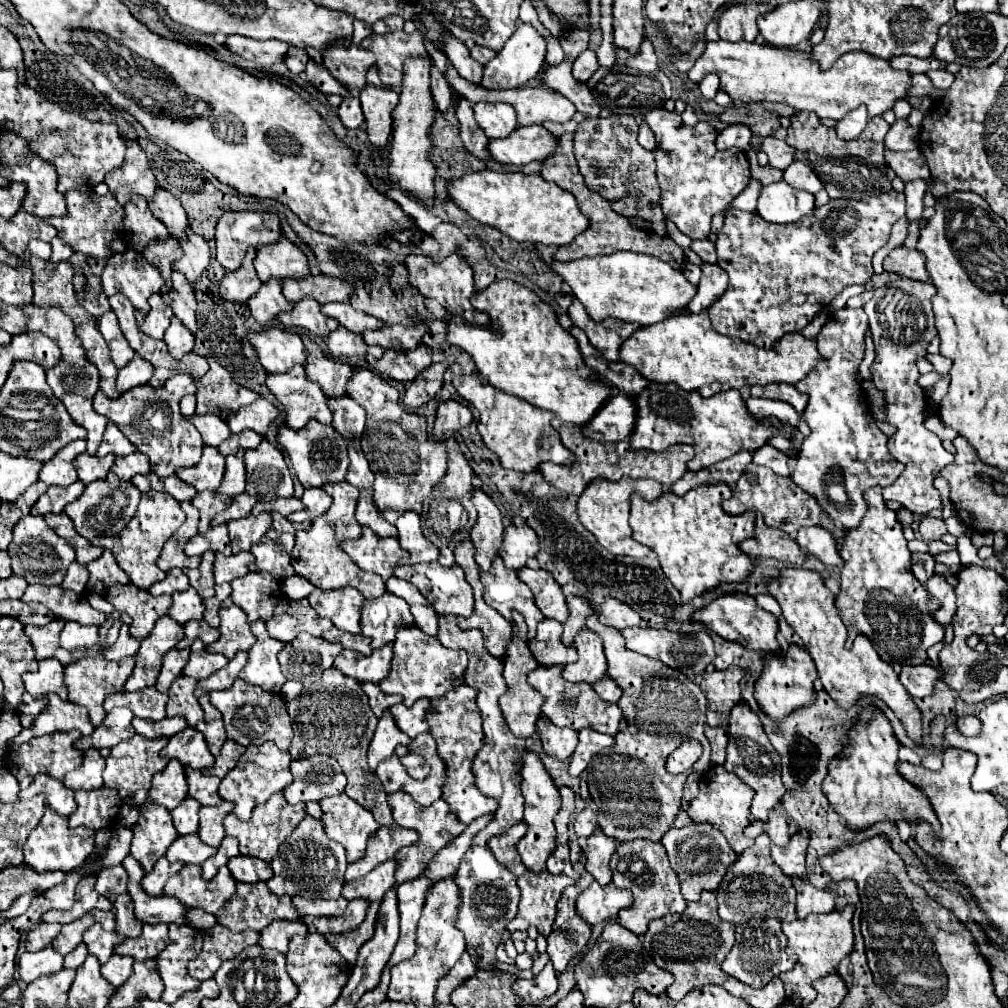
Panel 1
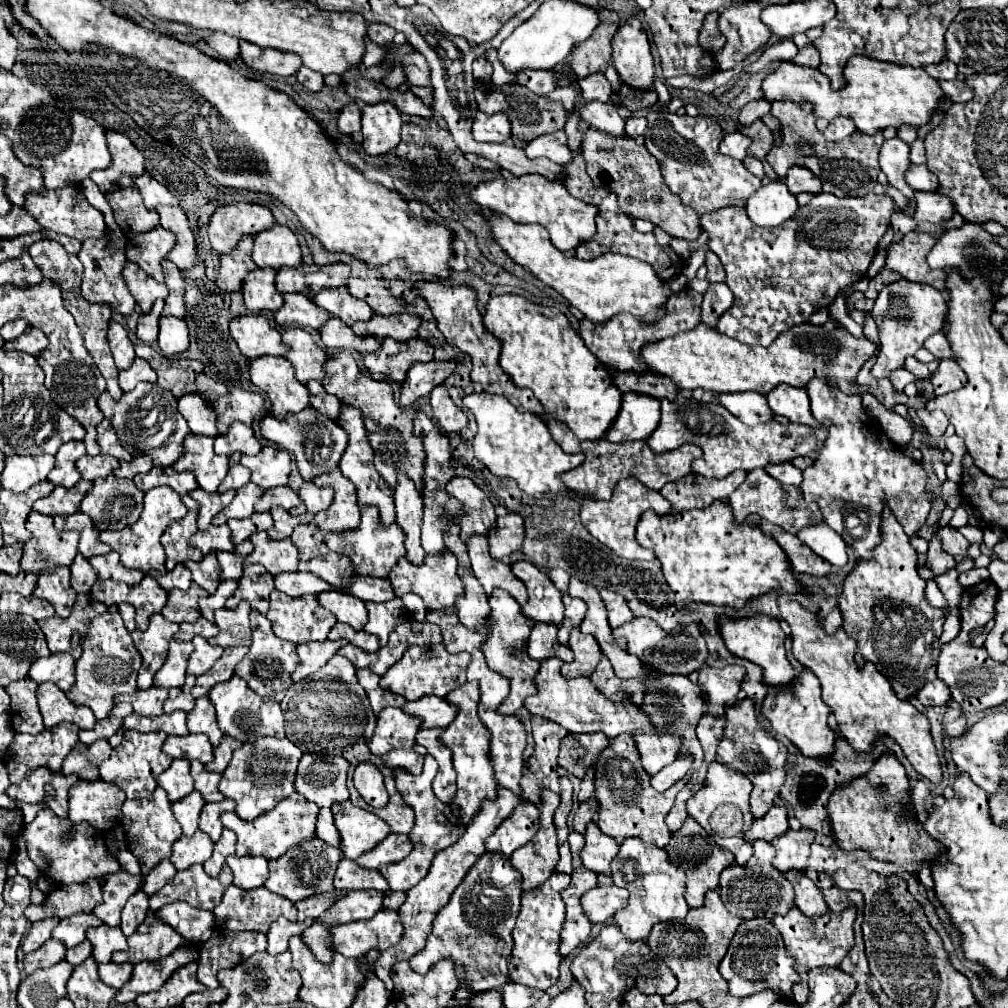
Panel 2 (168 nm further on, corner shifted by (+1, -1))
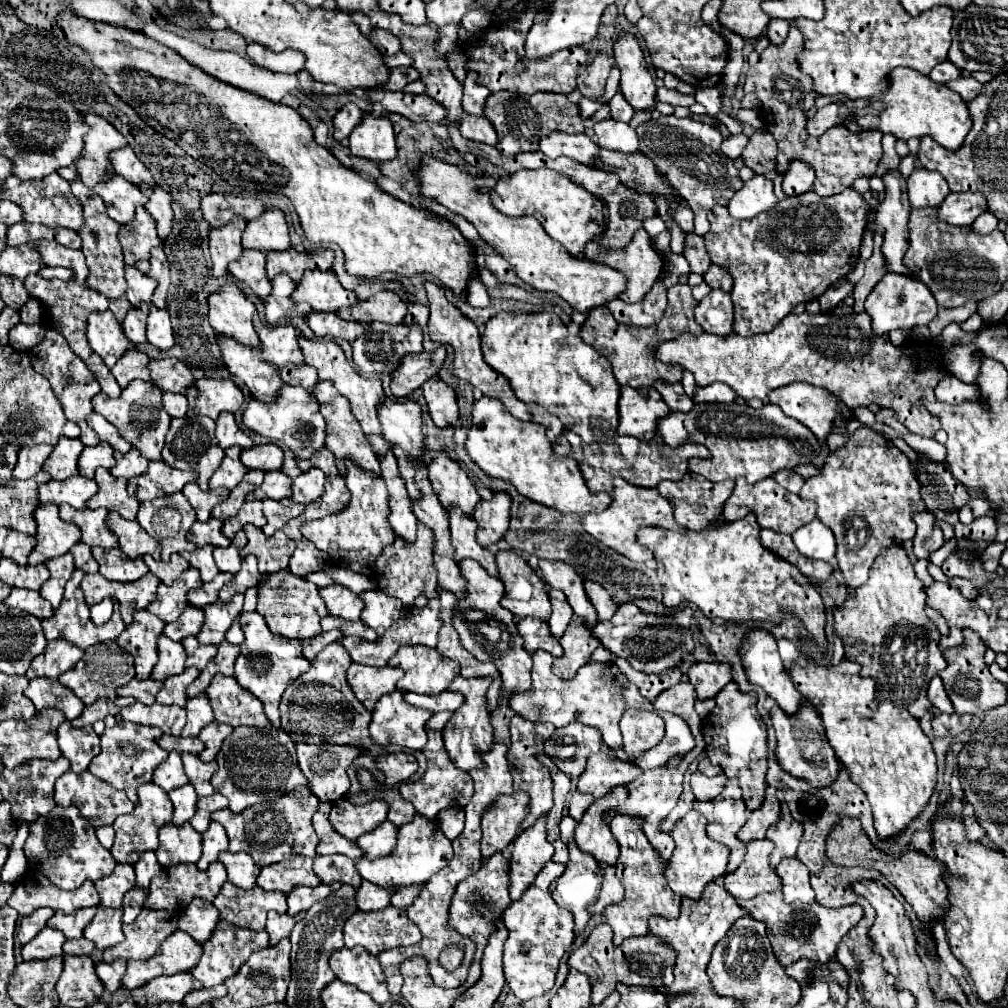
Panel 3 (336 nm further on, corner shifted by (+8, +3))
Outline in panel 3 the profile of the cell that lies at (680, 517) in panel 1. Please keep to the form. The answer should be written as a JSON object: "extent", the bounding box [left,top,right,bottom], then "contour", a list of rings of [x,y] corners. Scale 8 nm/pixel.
{"extent":[637,515,827,649],"contour":[[[745,515],[745,519],[729,523],[729,521],[713,521],[705,531],[669,531],[661,527],[639,527],[637,539],[641,545],[655,553],[657,561],[657,577],[663,585],[663,605],[677,607],[681,603],[695,603],[709,619],[723,619],[723,621],[781,621],[779,609],[789,607],[791,611],[799,611],[799,619],[805,623],[807,631],[815,637],[821,649],[827,649],[827,639],[823,633],[825,627],[825,607],[819,591],[813,583],[791,563],[773,555],[773,551],[765,549],[759,541],[759,523],[755,515]]]}

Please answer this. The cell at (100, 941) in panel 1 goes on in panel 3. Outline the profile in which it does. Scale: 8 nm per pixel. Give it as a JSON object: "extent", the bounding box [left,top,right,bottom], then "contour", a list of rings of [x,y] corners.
{"extent":[85,907,123,951],"contour":[[[97,907],[97,915],[89,923],[89,927],[85,927],[85,937],[91,939],[95,943],[95,947],[101,951],[121,943],[121,939],[123,939],[121,915],[123,915],[121,909]]]}

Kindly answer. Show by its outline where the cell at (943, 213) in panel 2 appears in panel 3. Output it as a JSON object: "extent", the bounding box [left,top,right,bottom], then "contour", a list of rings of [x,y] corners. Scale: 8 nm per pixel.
{"extent":[937,193,987,225],"contour":[[[949,193],[941,207],[937,207],[937,217],[951,225],[971,225],[981,213],[985,213],[987,201],[981,193]]]}

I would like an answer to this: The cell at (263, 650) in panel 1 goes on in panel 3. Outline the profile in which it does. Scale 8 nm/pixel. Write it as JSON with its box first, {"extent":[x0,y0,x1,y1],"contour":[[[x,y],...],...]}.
{"extent":[235,611,311,727],"contour":[[[243,611],[239,615],[241,629],[245,633],[245,641],[241,643],[241,653],[235,661],[235,679],[241,687],[245,687],[249,693],[253,693],[257,699],[261,699],[267,717],[271,719],[273,727],[279,725],[279,701],[285,691],[285,687],[297,679],[301,673],[309,671],[311,663],[303,657],[301,645],[297,639],[285,639],[279,635],[273,635],[265,623],[265,617],[257,611]]]}

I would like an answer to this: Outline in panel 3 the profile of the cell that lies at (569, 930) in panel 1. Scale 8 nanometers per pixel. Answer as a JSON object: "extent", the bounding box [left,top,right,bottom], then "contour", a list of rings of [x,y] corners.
{"extent":[551,817,603,935],"contour":[[[563,817],[559,829],[561,829],[561,841],[569,847],[569,863],[565,867],[565,873],[551,885],[551,895],[555,899],[555,903],[567,911],[573,913],[575,917],[575,935],[581,935],[587,921],[589,921],[589,913],[587,913],[587,907],[597,899],[599,895],[599,889],[601,889],[601,883],[603,883],[603,871],[599,867],[599,863],[591,857],[591,855],[585,855],[575,839],[573,839],[573,829],[575,829],[575,821],[571,817]]]}

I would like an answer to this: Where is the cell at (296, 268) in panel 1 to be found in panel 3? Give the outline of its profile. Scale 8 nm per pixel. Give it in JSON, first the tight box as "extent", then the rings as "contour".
{"extent":[243,209,289,253],"contour":[[[267,209],[261,217],[247,223],[243,231],[243,249],[257,249],[263,253],[289,249],[289,231],[283,211]]]}

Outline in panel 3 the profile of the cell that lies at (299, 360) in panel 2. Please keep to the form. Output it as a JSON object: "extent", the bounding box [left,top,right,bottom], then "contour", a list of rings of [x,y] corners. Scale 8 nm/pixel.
{"extent":[253,315,305,367],"contour":[[[255,315],[253,319],[257,335],[263,343],[263,359],[267,363],[273,363],[277,367],[285,365],[285,363],[293,363],[293,365],[305,365],[305,357],[303,351],[299,347],[299,337],[295,327],[291,325],[279,325],[279,327],[271,327],[271,325],[263,325],[259,321],[259,317]]]}

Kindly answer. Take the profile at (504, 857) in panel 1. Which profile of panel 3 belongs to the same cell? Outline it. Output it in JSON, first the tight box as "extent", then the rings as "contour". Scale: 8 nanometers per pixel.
{"extent":[481,791,529,857],"contour":[[[515,791],[513,795],[501,795],[493,807],[481,819],[481,855],[489,857],[503,851],[519,833],[519,827],[529,813],[529,795]]]}

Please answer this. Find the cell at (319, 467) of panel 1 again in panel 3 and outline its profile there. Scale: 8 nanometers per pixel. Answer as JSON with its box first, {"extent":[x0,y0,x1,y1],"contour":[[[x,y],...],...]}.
{"extent":[243,385,325,461],"contour":[[[285,385],[279,391],[277,401],[273,401],[271,405],[259,403],[255,399],[249,401],[249,407],[243,413],[243,425],[249,431],[255,431],[261,437],[269,439],[271,443],[277,443],[279,445],[279,441],[281,441],[283,445],[287,445],[293,451],[293,455],[295,455],[297,461],[309,459],[321,447],[325,447],[325,419],[319,413],[317,399],[309,391],[305,391],[303,387]]]}

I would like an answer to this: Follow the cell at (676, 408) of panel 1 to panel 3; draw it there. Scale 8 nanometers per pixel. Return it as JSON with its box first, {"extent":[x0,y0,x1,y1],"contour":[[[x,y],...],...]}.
{"extent":[657,403,821,483],"contour":[[[695,403],[689,413],[671,411],[657,423],[657,435],[669,447],[681,445],[687,437],[709,449],[709,459],[689,459],[689,469],[709,481],[745,477],[749,483],[761,481],[779,469],[793,469],[797,463],[813,463],[821,453],[819,439],[797,419],[785,417],[775,405],[763,405],[761,411],[745,403],[705,405]]]}

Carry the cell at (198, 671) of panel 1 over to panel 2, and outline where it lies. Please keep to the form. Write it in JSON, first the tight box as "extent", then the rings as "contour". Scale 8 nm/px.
{"extent":[188,635,222,677],"contour":[[[198,635],[192,639],[192,643],[194,643],[194,653],[188,663],[188,673],[198,677],[216,663],[216,659],[222,655],[222,647],[212,647],[204,637]]]}

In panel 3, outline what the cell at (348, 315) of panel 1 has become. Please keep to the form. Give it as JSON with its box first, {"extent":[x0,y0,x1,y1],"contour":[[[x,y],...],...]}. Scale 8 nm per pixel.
{"extent":[293,271,359,313],"contour":[[[305,271],[293,291],[293,301],[305,301],[313,311],[335,313],[339,307],[353,307],[359,299],[353,291],[341,287],[333,271]]]}

